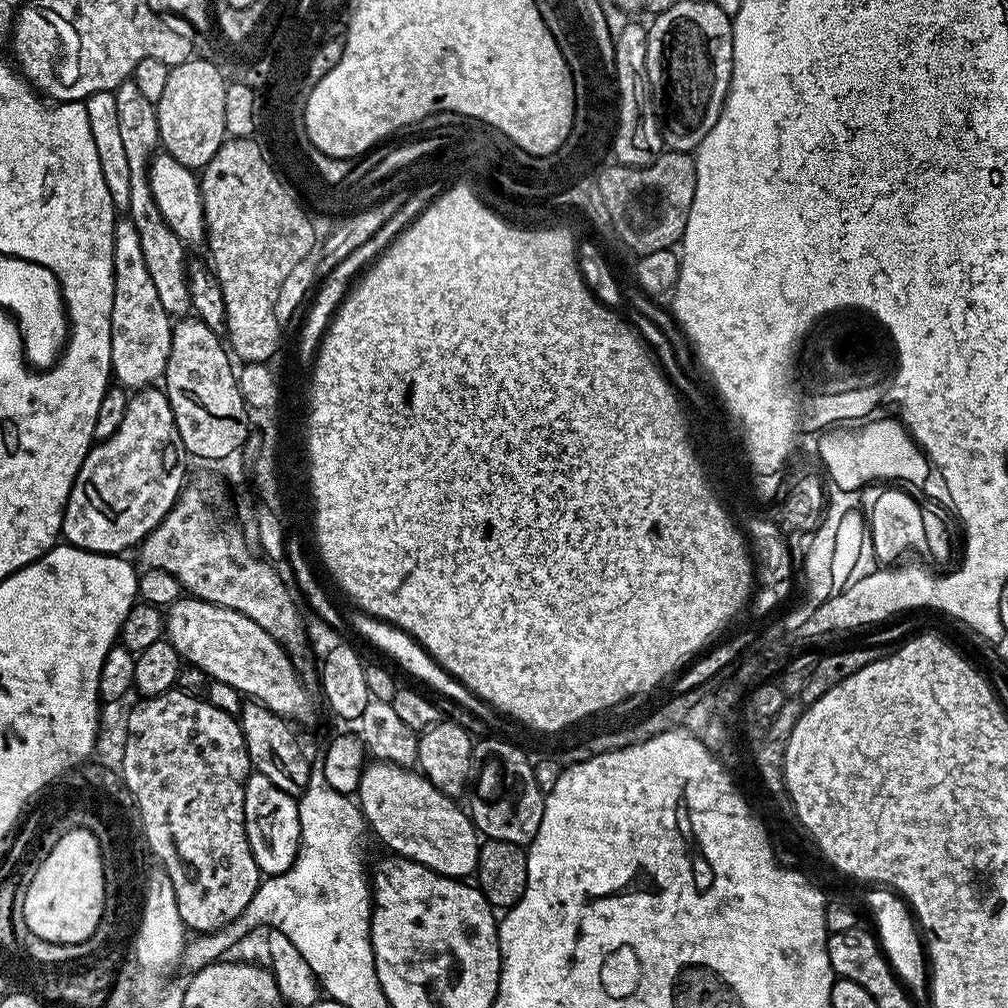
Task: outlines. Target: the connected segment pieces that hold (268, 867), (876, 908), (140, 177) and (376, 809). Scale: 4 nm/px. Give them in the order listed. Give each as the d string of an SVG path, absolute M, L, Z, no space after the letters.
M253 771L244 784L244 825L254 862L265 877L290 870L300 849L297 797L286 794L286 790L278 790L266 774Z
M874 886L866 894L866 906L874 916L876 934L885 956L892 964L893 971L908 989L913 1001L920 1005L927 1003L930 992L928 989L928 962L926 950L919 934L915 919L907 903L884 886Z
M130 78L117 86L115 95L119 135L122 137L123 149L126 150L127 165L130 166L130 200L126 214L134 222L134 230L138 230L138 238L142 238L146 270L150 270L150 279L154 281L158 299L162 301L162 310L166 310L173 318L184 318L192 312L188 289L188 260L184 256L186 245L178 238L178 234L174 234L174 230L170 230L166 218L162 218L162 210L158 210L154 194L150 194L148 181L150 157L157 151L160 142L156 105L153 100L140 93L138 86L134 86Z
M391 762L369 763L360 775L358 803L371 835L373 832L389 848L389 853L404 856L444 876L468 878L475 873L482 840L471 815L461 805L460 809L453 797L444 796L442 790L438 790L438 786L434 786L419 771Z

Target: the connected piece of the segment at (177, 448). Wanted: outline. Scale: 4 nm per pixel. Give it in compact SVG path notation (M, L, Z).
M149 386L133 391L128 397L126 418L122 418L118 430L114 430L110 438L93 443L78 470L78 478L74 478L64 511L63 539L87 552L124 554L127 548L135 549L175 506L186 483L184 460L186 453L174 422L174 410L170 410L168 395L163 387Z

